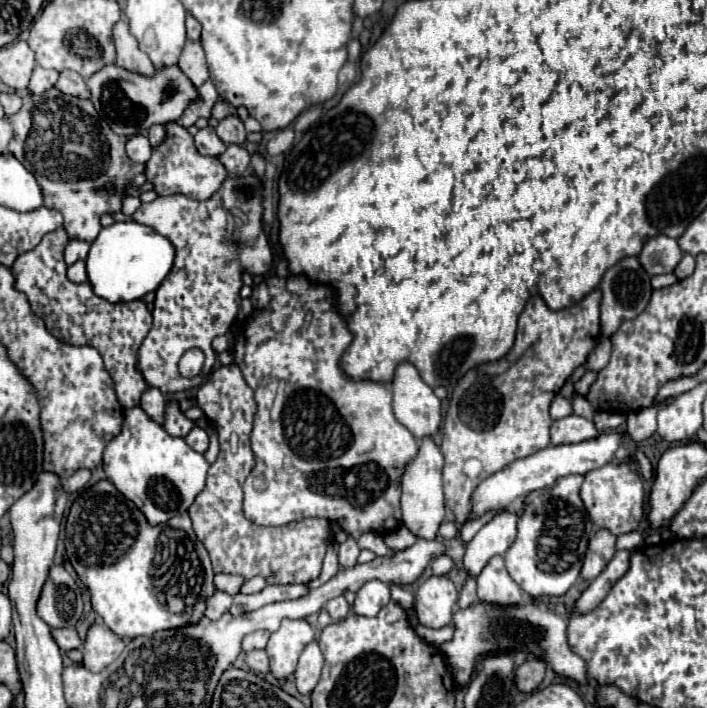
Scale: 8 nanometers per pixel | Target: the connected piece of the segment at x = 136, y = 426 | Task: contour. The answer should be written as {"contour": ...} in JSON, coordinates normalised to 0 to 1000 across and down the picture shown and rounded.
{"contour":[[[188,575],[177,581],[171,612],[149,634],[146,662],[151,677],[197,716],[211,742],[225,742],[267,722],[276,702],[290,691],[296,654],[284,640],[273,637],[262,620],[242,617],[231,600],[216,597],[199,575]]]}

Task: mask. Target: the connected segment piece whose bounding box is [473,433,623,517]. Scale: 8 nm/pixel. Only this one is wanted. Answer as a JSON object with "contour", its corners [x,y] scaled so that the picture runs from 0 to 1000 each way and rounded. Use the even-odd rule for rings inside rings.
{"contour":[[[850,612],[842,620],[830,620],[822,626],[808,626],[808,629],[788,629],[788,631],[771,631],[743,648],[734,648],[723,654],[720,660],[703,665],[700,671],[689,674],[672,694],[669,699],[669,730],[683,727],[686,722],[717,716],[726,705],[743,702],[745,696],[765,691],[765,688],[779,688],[791,674],[808,671],[808,668],[833,668],[839,662],[847,662],[870,648],[870,637],[881,629],[881,614],[878,612]]]}

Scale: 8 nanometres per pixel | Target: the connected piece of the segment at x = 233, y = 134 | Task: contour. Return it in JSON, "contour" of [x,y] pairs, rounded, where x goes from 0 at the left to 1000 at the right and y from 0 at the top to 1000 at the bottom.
{"contour":[[[324,162],[315,171],[310,171],[307,191],[310,191],[310,196],[318,205],[327,205],[327,202],[344,205],[347,202],[347,194],[349,194],[349,185],[344,179],[344,171],[335,162]]]}

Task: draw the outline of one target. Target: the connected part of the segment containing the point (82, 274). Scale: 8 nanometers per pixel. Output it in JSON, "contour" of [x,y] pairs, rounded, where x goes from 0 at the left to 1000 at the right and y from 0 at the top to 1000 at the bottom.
{"contour":[[[109,369],[98,377],[95,383],[95,391],[103,397],[103,400],[117,400],[123,397],[123,380],[120,380],[120,369]]]}

